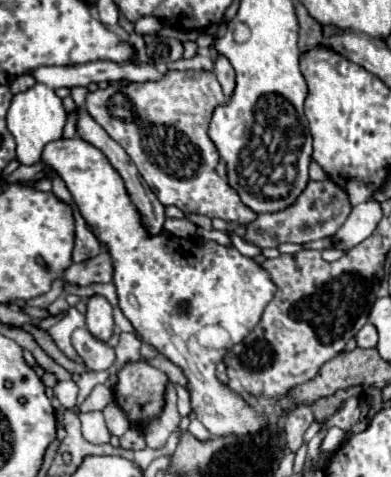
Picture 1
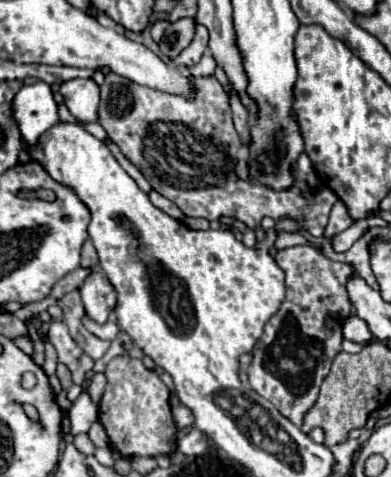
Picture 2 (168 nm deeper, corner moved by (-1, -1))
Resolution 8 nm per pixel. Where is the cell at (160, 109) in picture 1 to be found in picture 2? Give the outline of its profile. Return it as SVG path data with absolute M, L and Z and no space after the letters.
M108 73L100 87L98 123L120 151L142 171L152 189L174 201L184 215L204 217L208 221L232 217L246 223L252 231L264 217L292 217L300 221L312 237L322 237L330 209L338 201L334 191L324 187L318 197L308 201L294 187L276 193L266 191L262 185L238 179L234 163L242 139L234 129L226 91L216 77L198 77L194 79L194 85L194 99L186 99Z

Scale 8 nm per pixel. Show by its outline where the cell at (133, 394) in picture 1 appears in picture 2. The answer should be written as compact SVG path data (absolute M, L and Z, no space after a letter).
M130 355L112 359L104 373L108 377L108 385L100 401L98 419L110 437L110 445L124 457L156 457L160 453L172 453L176 425L170 411L170 391L160 375L148 369L140 359L132 359Z

